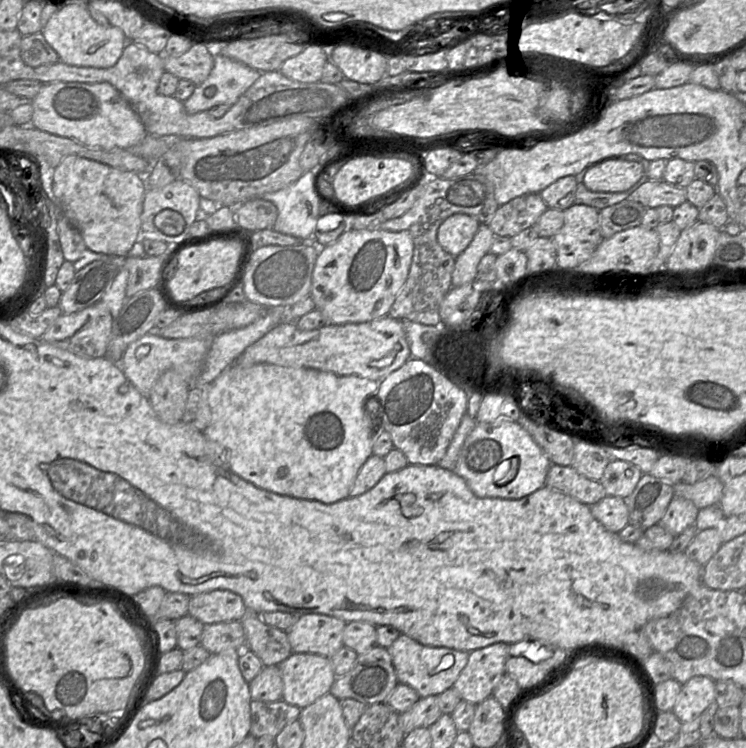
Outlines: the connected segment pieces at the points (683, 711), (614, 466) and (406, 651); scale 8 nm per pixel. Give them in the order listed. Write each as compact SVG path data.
M694 676L682 685L673 713L683 722L688 722L715 704L716 681L707 676Z
M611 460L599 481L605 489L606 496L624 499L634 491L642 475L642 471L630 462Z
M402 633L387 649L389 649L398 681L415 689L421 698L439 695L452 687L467 664L469 655L467 651L426 646Z

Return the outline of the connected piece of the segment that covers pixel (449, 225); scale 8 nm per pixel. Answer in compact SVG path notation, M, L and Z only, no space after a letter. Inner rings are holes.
M453 214L438 227L437 241L445 252L456 257L468 247L480 224L469 215Z

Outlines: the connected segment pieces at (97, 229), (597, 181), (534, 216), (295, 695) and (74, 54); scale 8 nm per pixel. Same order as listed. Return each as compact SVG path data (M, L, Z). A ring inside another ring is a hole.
M69 155L54 169L52 189L63 214L80 232L87 249L125 257L140 240L143 200L148 189L143 175Z
M605 158L586 167L583 183L594 192L623 192L640 180L642 172L639 162Z
M540 193L525 194L499 206L487 225L494 235L512 238L532 227L547 209Z
M292 653L278 667L283 681L282 700L300 709L329 693L337 678L331 659L313 653Z
M73 1L59 7L42 29L48 44L57 52L60 61L81 67L109 68L114 66L127 44L123 31L117 27L105 27L90 15L87 5Z

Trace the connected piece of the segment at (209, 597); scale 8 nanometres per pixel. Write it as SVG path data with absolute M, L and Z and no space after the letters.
M214 590L189 600L188 615L204 625L241 621L247 614L242 598L230 591Z

